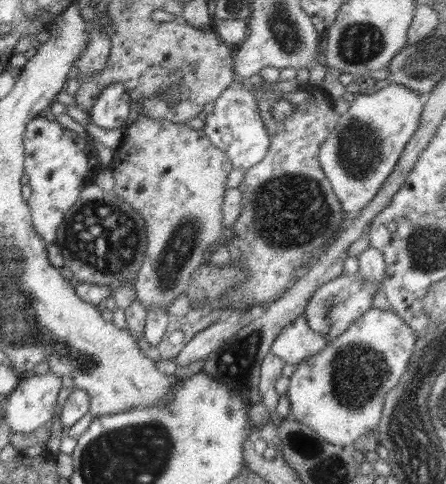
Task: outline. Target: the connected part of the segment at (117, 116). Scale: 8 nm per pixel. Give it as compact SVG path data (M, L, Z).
M112 84L101 90L89 112L92 123L109 130L124 127L130 113L131 100L128 90L120 84Z

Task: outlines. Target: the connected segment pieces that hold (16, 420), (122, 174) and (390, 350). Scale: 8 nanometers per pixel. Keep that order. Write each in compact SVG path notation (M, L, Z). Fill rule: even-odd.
M48 370L43 375L29 373L21 376L16 390L13 390L3 405L4 422L12 430L12 433L30 434L34 430L47 426L54 415L60 389L62 389L61 377L56 376L52 370Z
M139 115L124 132L125 140L114 152L110 169L114 177L112 192L133 206L146 225L147 252L135 278L136 298L140 299L146 310L154 307L168 309L172 300L187 292L192 272L202 266L206 249L223 233L228 233L227 228L223 228L221 207L224 191L228 188L226 180L233 166L228 156L208 141L202 129L196 130L184 123L169 119L153 120L150 115Z
M372 307L357 318L348 330L334 340L327 341L323 350L296 365L296 370L289 377L290 385L287 392L292 416L326 442L343 448L351 446L362 436L368 436L370 432L376 432L378 435L384 398L390 390L398 386L404 370L408 370L408 362L412 359L420 334L394 311Z

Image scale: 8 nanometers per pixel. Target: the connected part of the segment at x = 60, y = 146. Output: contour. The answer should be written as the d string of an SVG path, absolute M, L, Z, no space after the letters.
M40 116L28 123L23 148L27 185L31 188L31 196L27 201L34 230L47 243L54 243L64 214L75 204L82 189L94 183L101 169L100 159L90 144L76 132Z

